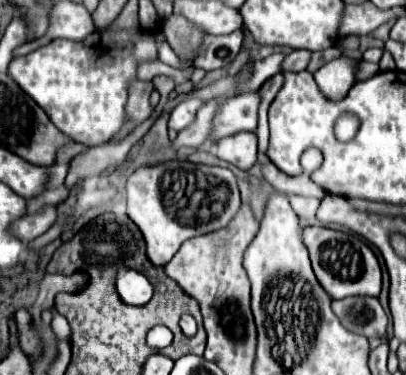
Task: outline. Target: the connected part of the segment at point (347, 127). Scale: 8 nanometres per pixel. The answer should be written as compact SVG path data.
M341 115L341 119L337 119L335 135L341 141L349 141L355 133L357 133L357 119L355 119L355 115Z

